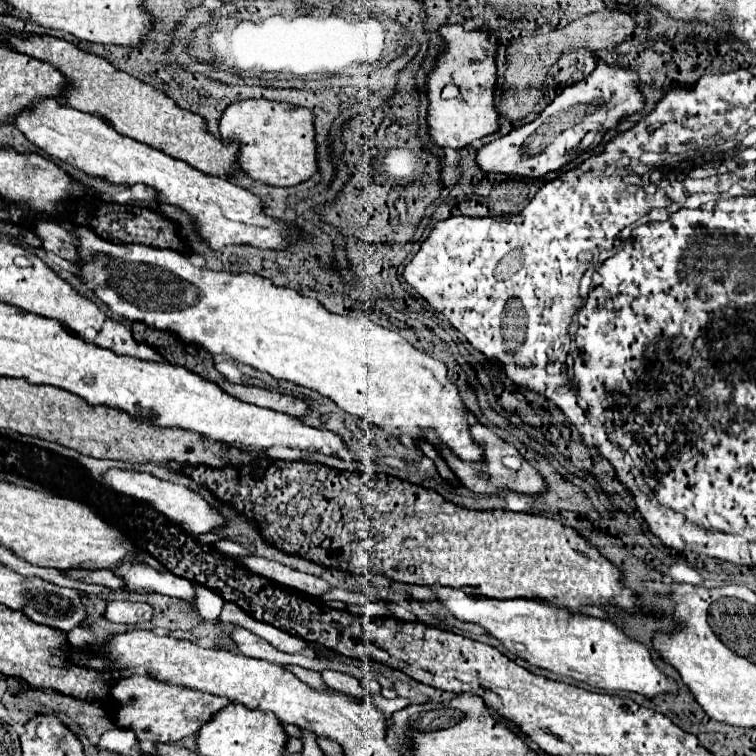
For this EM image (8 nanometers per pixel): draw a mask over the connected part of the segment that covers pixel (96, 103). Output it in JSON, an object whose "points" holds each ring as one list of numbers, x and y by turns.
{"points":[[29,35,27,39,19,37,7,39,11,41,13,49,37,57,41,61,53,63,67,77,69,87,61,97,63,103,85,113,91,113,95,117,103,117,117,133,131,137,139,143,145,143,153,149,159,149,175,159,181,159,205,175,229,177,233,173,233,165,237,165,239,159,237,157,239,143,227,143,219,135,209,133,207,123,201,115,181,109,173,99,169,99,159,89,127,75,125,71,115,69,107,59,85,53,73,43,61,39,41,35]]}

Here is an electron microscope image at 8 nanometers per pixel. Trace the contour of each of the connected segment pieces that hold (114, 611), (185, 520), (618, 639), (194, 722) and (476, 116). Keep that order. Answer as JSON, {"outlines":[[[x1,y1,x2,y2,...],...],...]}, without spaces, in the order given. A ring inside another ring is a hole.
{"outlines":[[[111,601,107,603,105,619,113,623,143,623,151,621,153,607,147,603,133,603,133,601]],[[111,469,107,471,107,475,103,475,99,481,103,481,103,485,129,495,133,499,145,501,151,507,155,507,159,513,167,515,167,519,175,519,175,523,179,523,181,527,187,527,187,531,191,531,193,535,203,535,203,533,211,533,215,529,221,529,227,525,225,517,213,509,199,493,191,491,185,485,177,485,177,483,169,483,169,481,161,481,149,473,137,473,137,471,121,471,121,469]],[[439,587,437,593,439,603,447,607,457,619,485,627,489,635,497,637,505,645,505,649,535,667,573,677,575,681,583,681,605,691,635,691,645,697,679,693,675,679,667,677,655,665,649,647,627,637,613,621,573,615,567,609,551,607,549,603,535,599,483,599,451,587]],[[149,675,121,677,117,685,111,689,111,695,119,703,119,707,115,715,109,717,115,719,123,729,135,731,139,741,153,741,153,743,171,743,197,733,203,723,207,723,217,711,221,711,231,703,225,697,163,683]],[[445,25,441,35,447,43,447,53,439,57,435,71,427,79,429,107,429,135,431,141,443,149,463,149,485,135,499,129,499,113,495,109,495,85,497,85,497,37,489,31,469,31,463,25],[451,81,457,83,459,95,453,99,441,99,441,91]]]}

